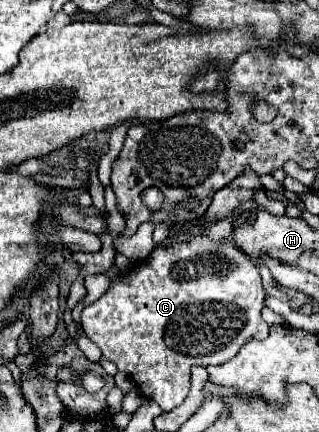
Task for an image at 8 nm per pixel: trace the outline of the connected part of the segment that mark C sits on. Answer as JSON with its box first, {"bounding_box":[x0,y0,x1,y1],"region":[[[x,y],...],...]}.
{"bounding_box":[81,235,269,411],"region":[[[205,235],[191,237],[187,243],[157,245],[145,261],[137,261],[111,283],[107,293],[81,313],[85,335],[99,345],[103,357],[113,361],[135,387],[153,399],[163,411],[181,405],[189,393],[193,365],[221,365],[237,355],[251,339],[265,339],[269,325],[261,317],[265,291],[257,263],[235,247],[231,239],[211,239]]]}

